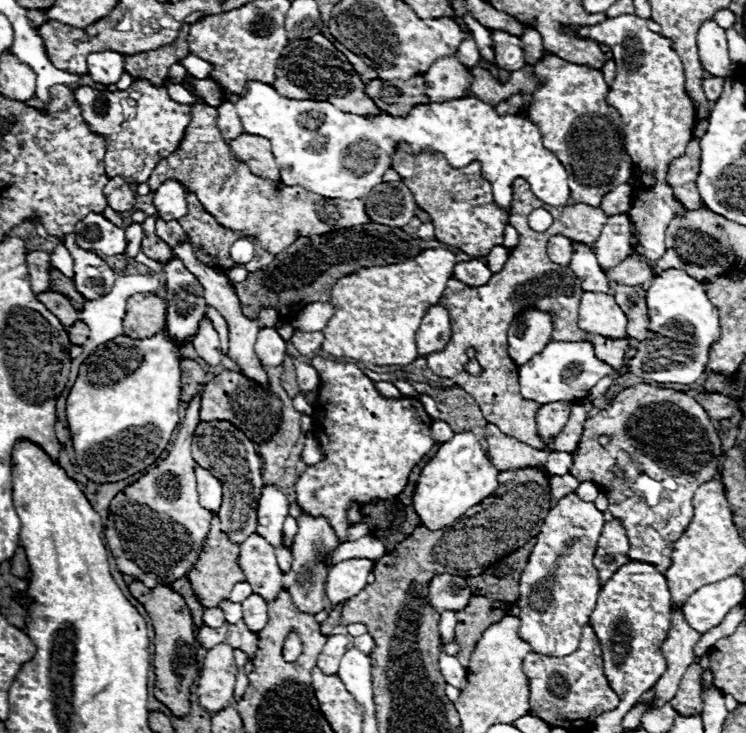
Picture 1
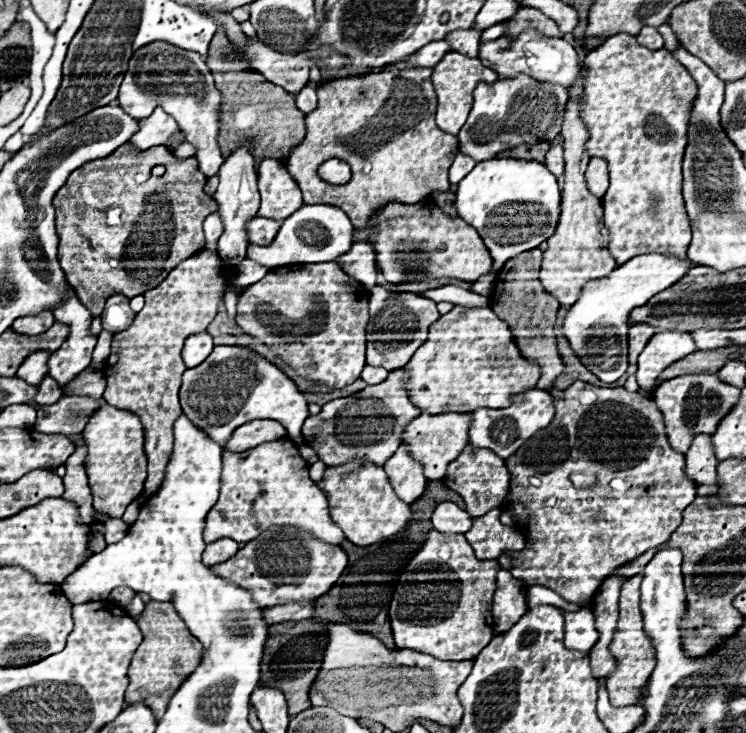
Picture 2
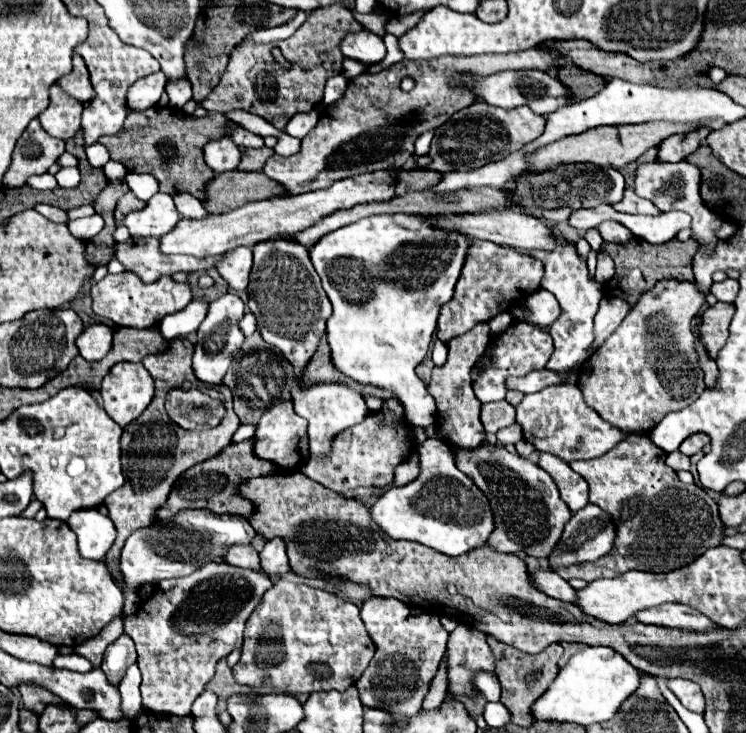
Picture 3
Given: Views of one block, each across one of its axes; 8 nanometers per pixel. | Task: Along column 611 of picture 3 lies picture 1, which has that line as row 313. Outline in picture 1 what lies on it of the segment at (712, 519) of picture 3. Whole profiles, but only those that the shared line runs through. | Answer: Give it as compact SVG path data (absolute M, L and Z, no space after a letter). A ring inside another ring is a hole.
M518 178L512 184L512 204L510 204L510 224L518 230L520 240L514 250L510 250L510 256L504 264L504 268L490 278L486 286L472 288L462 284L460 280L450 278L446 284L446 292L440 298L442 306L448 308L452 318L452 340L440 354L426 356L428 368L442 376L452 380L456 386L466 390L480 406L484 418L498 426L506 436L514 436L516 440L528 444L534 450L542 450L542 438L536 428L536 410L540 408L532 400L522 398L518 388L518 370L514 360L508 356L508 326L516 312L520 312L526 306L536 306L540 310L548 310L554 316L554 332L552 340L564 340L564 342L578 342L586 340L586 332L578 328L578 306L582 298L582 288L578 276L568 266L558 266L546 258L546 244L550 236L562 234L570 238L578 238L580 242L596 242L602 234L602 228L606 224L608 216L600 208L590 208L586 204L574 204L574 206L562 206L554 208L538 200L532 192L526 180ZM536 208L544 208L554 216L554 222L544 232L534 232L528 226L528 214ZM466 350L476 350L476 360L482 366L480 376L472 376L464 372L464 364L470 360Z

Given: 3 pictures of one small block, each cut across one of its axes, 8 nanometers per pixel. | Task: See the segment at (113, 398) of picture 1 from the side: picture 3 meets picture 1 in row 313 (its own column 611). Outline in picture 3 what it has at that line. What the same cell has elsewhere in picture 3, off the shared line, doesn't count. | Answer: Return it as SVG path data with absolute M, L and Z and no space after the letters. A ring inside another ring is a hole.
M564 164L558 168L550 168L542 174L524 174L518 180L516 204L526 208L528 214L538 214L544 208L560 208L570 206L578 208L594 208L600 204L616 204L624 196L624 176L616 168L602 168L594 164Z

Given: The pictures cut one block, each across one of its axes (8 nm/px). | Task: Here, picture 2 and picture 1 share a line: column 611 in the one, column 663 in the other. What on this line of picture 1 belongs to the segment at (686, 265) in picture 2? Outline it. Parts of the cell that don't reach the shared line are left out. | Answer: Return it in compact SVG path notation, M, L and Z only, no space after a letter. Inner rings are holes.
M668 270L664 276L652 278L652 286L646 292L646 304L650 334L644 342L638 342L638 354L628 372L654 382L694 384L706 372L710 346L720 338L720 316L710 302L704 284L696 282L682 270L674 270L674 274Z

